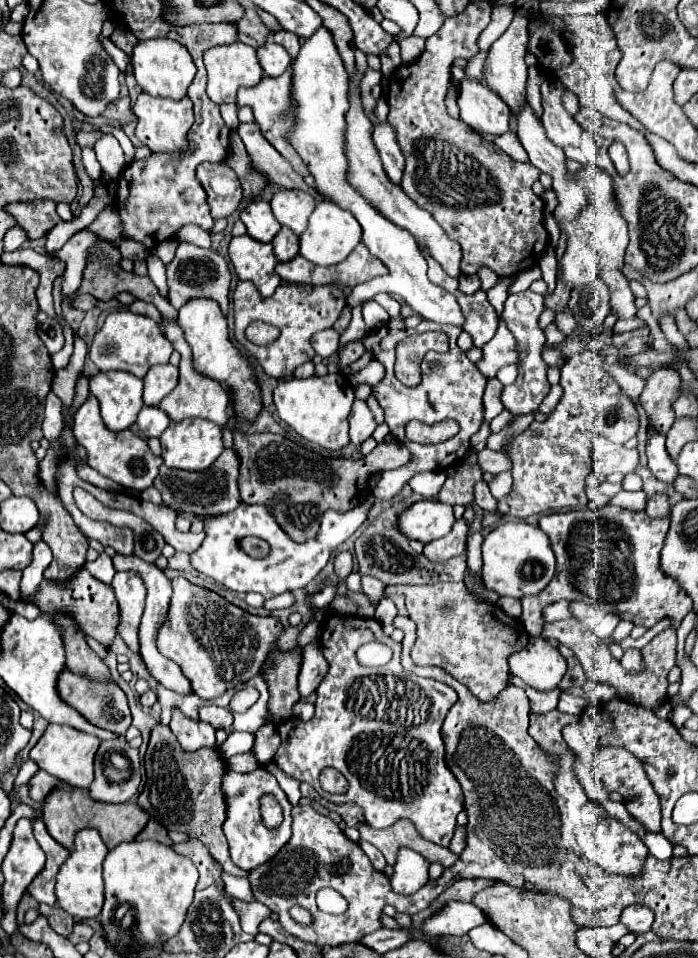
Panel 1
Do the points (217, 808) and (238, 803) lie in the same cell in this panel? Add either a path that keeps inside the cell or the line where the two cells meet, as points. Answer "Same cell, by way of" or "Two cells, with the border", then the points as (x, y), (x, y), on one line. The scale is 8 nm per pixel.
Two cells, with the border (228, 770), (224, 774), (222, 782), (222, 792), (228, 801), (228, 817), (225, 823), (223, 823), (223, 833), (228, 841), (232, 861)

